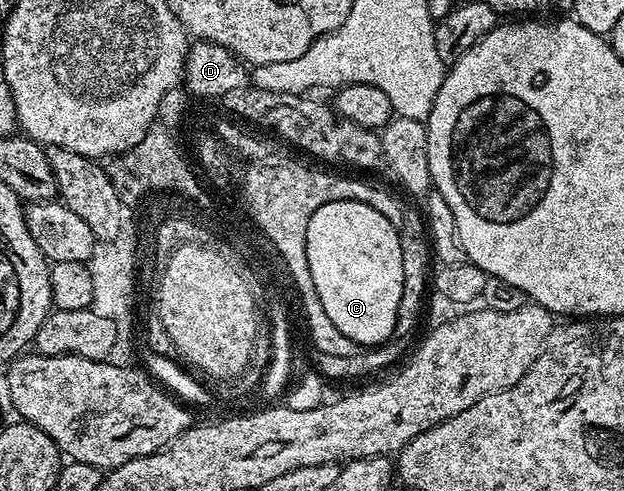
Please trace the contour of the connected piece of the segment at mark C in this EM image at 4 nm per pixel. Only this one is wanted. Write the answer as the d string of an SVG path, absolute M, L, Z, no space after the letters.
M335 201L334 203L326 203L324 206L318 207L318 211L314 211L314 215L310 215L310 223L306 227L306 259L310 263L310 275L314 279L314 287L322 299L322 307L330 315L330 323L334 323L334 327L338 327L338 331L342 331L342 335L352 337L354 343L358 343L361 347L383 345L386 339L393 336L394 314L398 311L402 286L399 237L400 233L394 231L390 219L378 215L378 211L374 211L374 207L370 207L361 201Z

